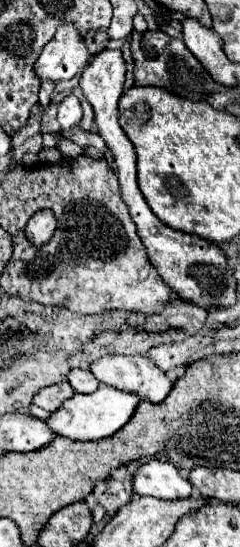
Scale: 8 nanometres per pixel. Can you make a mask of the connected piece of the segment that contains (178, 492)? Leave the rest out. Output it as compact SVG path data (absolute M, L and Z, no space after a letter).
M151 460L139 468L133 478L135 494L155 496L161 500L187 498L193 492L193 486L183 474L171 464L161 460Z

